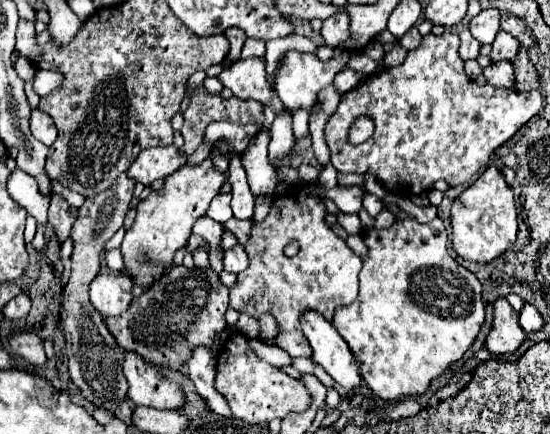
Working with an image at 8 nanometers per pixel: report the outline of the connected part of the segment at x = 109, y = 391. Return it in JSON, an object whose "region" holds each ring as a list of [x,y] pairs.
{"region":[[[123,172],[117,182],[93,196],[87,198],[85,204],[79,208],[79,218],[73,224],[71,230],[71,240],[73,240],[73,254],[71,254],[71,278],[63,290],[63,308],[65,308],[65,320],[63,320],[63,332],[65,332],[65,340],[67,340],[67,358],[69,358],[69,376],[75,382],[75,386],[81,388],[83,396],[87,400],[91,400],[95,406],[107,408],[107,410],[117,410],[119,402],[127,396],[127,380],[123,376],[123,348],[117,346],[117,340],[113,338],[113,334],[109,334],[109,328],[103,322],[103,316],[95,310],[95,306],[89,300],[89,284],[93,282],[93,278],[99,274],[101,270],[101,254],[105,252],[105,242],[113,238],[113,234],[123,226],[123,218],[129,210],[131,198],[133,198],[133,188],[135,188],[135,180],[127,178],[127,174]]]}

